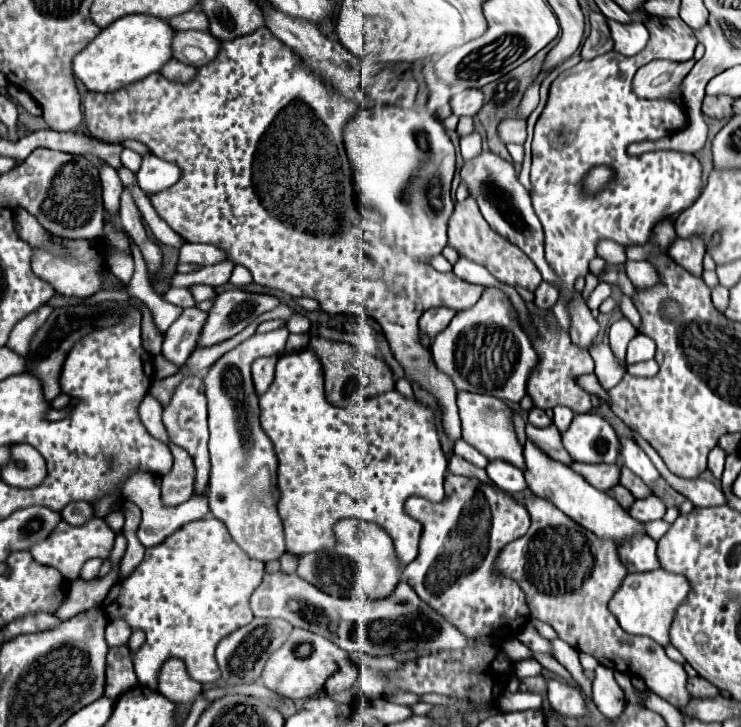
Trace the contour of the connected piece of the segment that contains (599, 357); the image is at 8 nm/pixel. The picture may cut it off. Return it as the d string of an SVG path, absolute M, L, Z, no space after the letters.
M592 344L590 354L596 362L596 376L604 390L610 390L626 374L626 364L614 356L608 344Z

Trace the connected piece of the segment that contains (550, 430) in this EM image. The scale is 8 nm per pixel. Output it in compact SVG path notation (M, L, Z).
M526 424L526 434L530 440L538 442L538 446L542 446L542 450L546 450L546 454L550 454L554 460L560 460L564 464L572 464L572 456L566 452L564 444L562 444L562 436L556 430L556 426L548 426L548 428L534 428L532 424Z

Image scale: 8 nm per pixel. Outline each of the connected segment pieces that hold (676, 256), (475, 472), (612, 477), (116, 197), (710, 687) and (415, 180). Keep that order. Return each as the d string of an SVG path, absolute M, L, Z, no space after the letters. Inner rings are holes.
M700 236L692 238L674 238L674 242L668 248L670 258L686 268L694 276L702 276L702 258L706 252L706 244Z
M454 452L448 456L448 472L452 474L462 474L462 476L470 476L470 478L480 478L480 480L486 480L486 472L476 468L474 464L466 462L464 458L456 456Z
M574 462L572 468L582 474L594 488L608 492L612 486L616 486L620 482L620 466L594 466L594 464L582 464L582 462Z
M102 166L100 168L100 178L102 178L102 198L104 198L104 208L108 210L110 216L120 212L120 194L122 194L122 182L112 166Z
M702 676L690 678L686 688L690 690L690 694L694 698L716 698L716 696L720 696L720 690L712 682L708 682L706 678L702 678Z
M382 106L378 110L358 110L356 116L346 124L344 128L344 146L346 146L346 152L350 154L350 160L354 164L354 172L356 172L356 194L358 194L358 200L362 206L368 206L368 208L374 208L378 212L384 214L384 220L386 220L386 226L394 232L394 240L396 240L396 246L402 248L406 254L410 254L412 258L420 260L420 262L428 262L428 258L436 256L442 252L442 248L448 244L446 242L446 228L448 228L448 220L454 212L454 202L452 202L452 196L450 196L450 184L452 184L452 178L454 178L454 170L456 170L456 158L454 158L454 146L450 142L450 138L446 136L444 132L444 126L438 118L434 118L432 114L428 112L420 112L420 110L402 110L398 106ZM418 134L424 134L426 142L428 142L428 148L422 150L418 146Z

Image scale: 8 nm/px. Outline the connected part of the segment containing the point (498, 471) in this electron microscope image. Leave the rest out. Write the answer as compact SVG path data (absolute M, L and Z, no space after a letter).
M490 462L490 466L486 468L488 478L500 488L506 490L510 494L520 494L522 490L526 490L526 480L524 480L524 472L518 470L516 466L510 466L508 462Z

